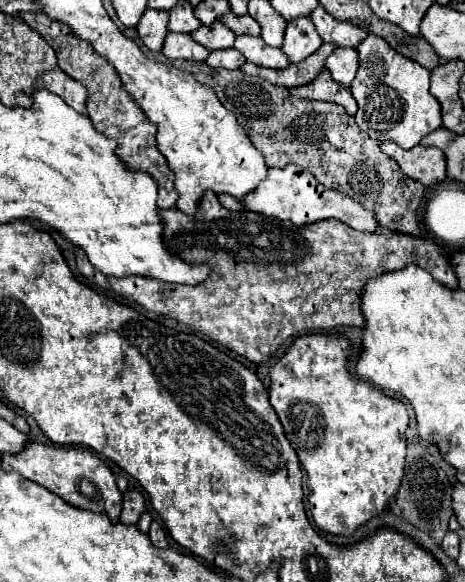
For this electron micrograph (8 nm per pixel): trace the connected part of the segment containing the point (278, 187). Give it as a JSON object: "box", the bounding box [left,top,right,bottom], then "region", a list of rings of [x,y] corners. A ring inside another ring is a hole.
{"box":[242,164,380,232],"region":[[[290,164],[286,168],[270,168],[266,180],[262,180],[258,184],[256,192],[250,192],[248,196],[244,196],[242,202],[246,204],[248,210],[264,212],[266,216],[272,216],[272,218],[278,218],[278,220],[290,220],[296,226],[304,226],[304,224],[320,222],[320,220],[326,220],[326,218],[334,218],[334,220],[340,220],[340,222],[348,224],[354,230],[360,230],[360,232],[376,232],[380,228],[376,216],[372,212],[368,212],[362,204],[354,202],[346,194],[324,188],[312,176],[312,172],[308,172],[306,168],[296,166],[296,164]]]}

